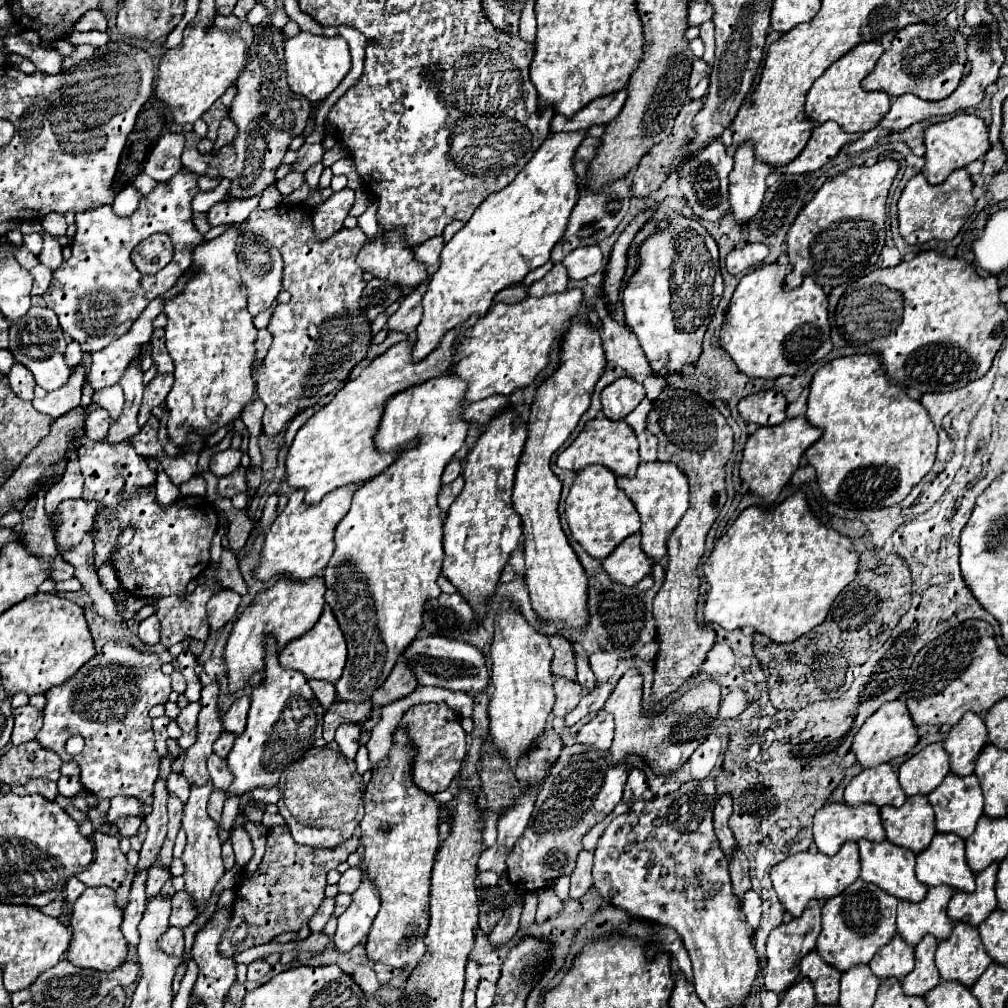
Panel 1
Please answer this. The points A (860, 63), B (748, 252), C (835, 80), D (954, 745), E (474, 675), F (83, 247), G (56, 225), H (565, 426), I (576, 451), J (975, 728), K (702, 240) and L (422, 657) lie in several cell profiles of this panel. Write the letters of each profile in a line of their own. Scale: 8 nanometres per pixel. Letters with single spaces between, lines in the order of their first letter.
A C
B
D J
E L
F
G
H
I
K

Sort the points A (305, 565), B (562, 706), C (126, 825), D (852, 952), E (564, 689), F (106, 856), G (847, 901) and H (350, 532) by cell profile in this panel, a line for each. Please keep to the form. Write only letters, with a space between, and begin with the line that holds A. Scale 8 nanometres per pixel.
A
B E
C
D G
F
H

